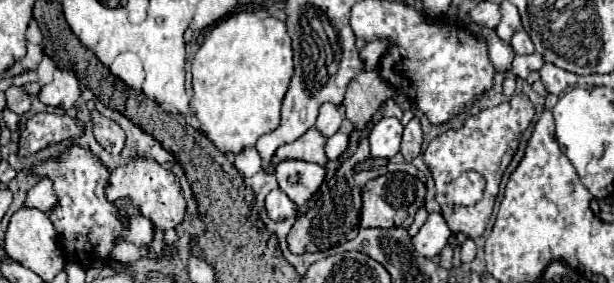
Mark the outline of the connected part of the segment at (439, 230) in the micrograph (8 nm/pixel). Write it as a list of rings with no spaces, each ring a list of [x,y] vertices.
[[[430,213],[426,223],[412,237],[412,243],[420,255],[430,259],[446,247],[448,237],[450,237],[450,229],[448,229],[444,217],[440,213]]]

